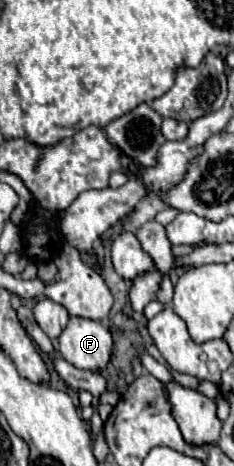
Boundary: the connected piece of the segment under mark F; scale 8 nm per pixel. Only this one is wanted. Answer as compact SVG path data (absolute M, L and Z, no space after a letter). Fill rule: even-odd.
M70 318L58 342L60 356L82 370L104 370L112 356L112 334L90 318Z

